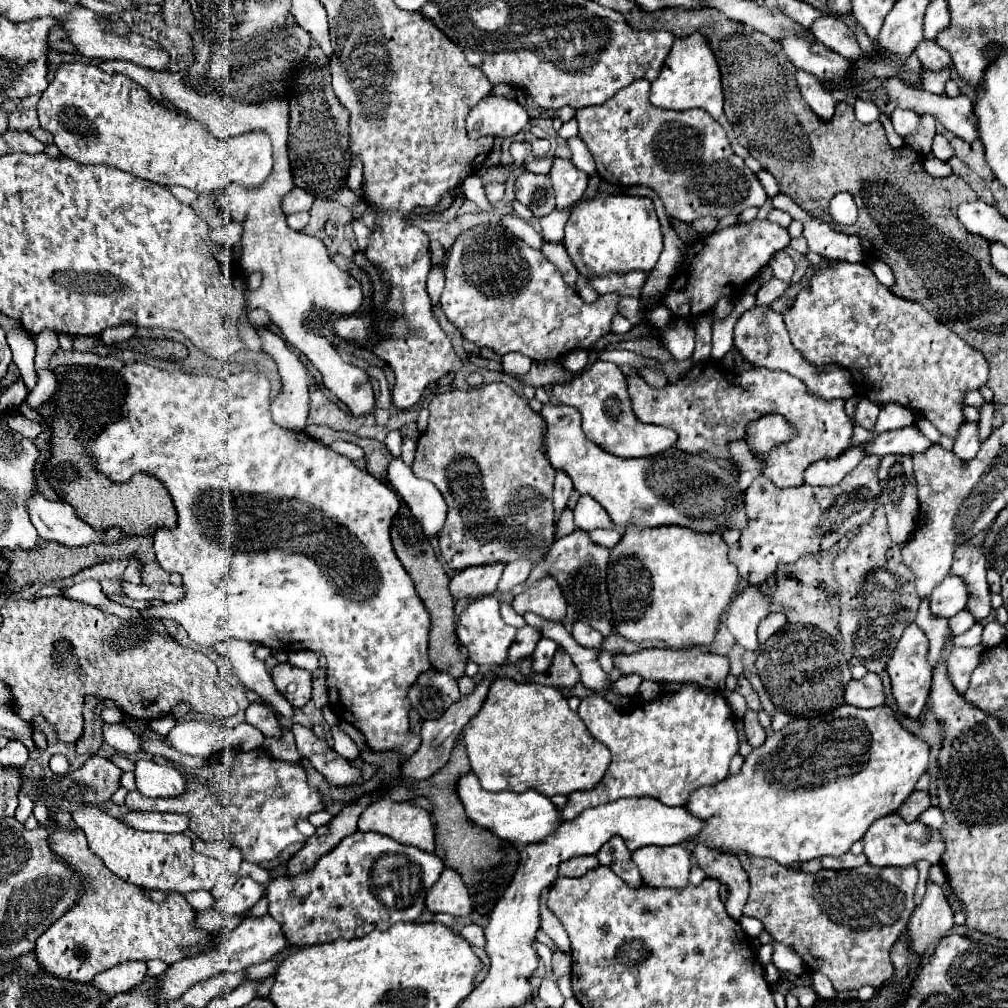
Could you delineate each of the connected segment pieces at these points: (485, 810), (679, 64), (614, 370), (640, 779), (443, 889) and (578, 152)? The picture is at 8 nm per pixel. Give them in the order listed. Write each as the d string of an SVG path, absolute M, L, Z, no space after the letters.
M469 771L459 777L457 795L465 807L467 817L473 823L489 829L491 833L495 833L497 837L507 839L507 841L515 841L515 843L523 843L523 845L537 843L537 841L543 841L547 835L551 835L561 825L559 809L551 803L551 799L547 795L539 793L537 789L527 789L523 793L515 793L515 791L491 793L491 791L485 791L479 785L477 777Z
M693 33L691 37L683 37L673 43L671 53L669 53L659 77L651 83L649 101L651 101L651 105L655 105L659 109L675 109L675 111L703 109L713 119L719 119L723 115L721 73L719 73L715 55L711 53L711 47L707 45L707 39L703 35Z
M595 361L583 373L571 377L565 383L553 383L553 395L559 403L571 405L579 409L583 417L583 431L587 439L597 443L603 451L617 457L647 457L663 453L673 447L677 441L677 433L663 425L647 425L637 421L631 411L627 381L623 371L615 363Z
M681 685L677 691L659 693L655 699L633 699L629 713L615 709L605 697L589 695L581 699L579 717L585 721L587 729L595 739L605 743L611 751L611 765L601 779L601 783L591 791L577 791L567 797L565 807L561 809L563 821L575 819L589 807L617 801L621 797L655 797L665 805L685 805L691 791L703 785L713 785L723 781L729 775L729 761L739 751L739 737L733 725L733 713L725 701L725 695L719 691L705 693L699 685Z
M443 869L435 885L427 889L425 903L431 913L449 913L453 917L469 915L473 911L469 889L455 869Z
M569 139L569 147L571 147L571 155L573 155L573 165L581 171L585 171L589 177L593 177L597 173L595 169L595 161L591 157L591 151L587 149L587 145L583 145L581 139Z

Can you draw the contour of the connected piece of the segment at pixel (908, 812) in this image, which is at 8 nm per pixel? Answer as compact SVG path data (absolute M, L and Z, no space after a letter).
M915 791L915 793L911 793L911 797L907 797L907 801L903 801L903 805L899 807L897 813L899 813L907 823L911 823L911 821L915 821L929 805L931 805L929 793L927 793L927 791Z

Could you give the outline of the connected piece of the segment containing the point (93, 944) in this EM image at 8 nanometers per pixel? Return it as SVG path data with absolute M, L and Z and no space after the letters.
M49 829L49 843L51 849L63 857L67 865L71 865L75 871L81 873L85 879L85 891L79 903L67 911L59 921L55 921L39 939L35 945L35 961L39 961L39 967L45 973L51 973L53 977L67 979L67 981L79 981L79 983L89 983L97 973L121 963L121 961L149 961L149 959L161 959L167 965L173 965L175 961L183 959L183 947L189 945L199 945L207 939L207 933L201 929L193 927L195 921L195 911L191 905L185 901L183 895L179 893L169 893L167 901L163 903L153 903L149 897L143 895L141 887L129 885L121 881L119 877L111 875L103 861L93 855L87 847L85 833L77 829L75 833L63 831L63 829Z

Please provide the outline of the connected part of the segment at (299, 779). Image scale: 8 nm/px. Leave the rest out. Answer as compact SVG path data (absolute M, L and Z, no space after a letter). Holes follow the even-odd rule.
M255 749L255 751L247 751L247 753L243 753L243 751L239 751L239 753L225 753L219 759L209 761L207 767L201 767L201 769L189 769L189 767L183 767L183 765L177 765L177 767L181 767L185 773L195 773L195 775L207 779L211 785L203 787L203 785L189 783L187 793L183 793L181 797L169 797L169 799L163 799L163 797L147 799L147 797L141 797L139 791L131 791L131 793L127 793L127 799L125 799L127 809L129 811L183 813L183 815L189 817L189 831L191 833L195 833L199 839L205 839L205 841L221 841L221 839L233 841L241 849L245 861L249 861L249 863L261 863L261 861L275 859L291 843L303 841L305 837L299 835L299 831L295 827L297 821L299 819L307 819L311 813L317 813L317 811L325 809L323 793L317 791L317 789L311 789L307 785L307 773L303 771L301 765L269 759L263 749ZM217 787L223 787L229 793L233 793L233 803L229 807L221 807L219 805L217 795L215 795Z

